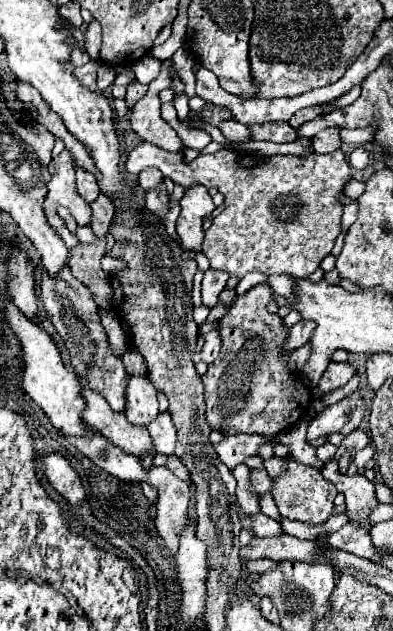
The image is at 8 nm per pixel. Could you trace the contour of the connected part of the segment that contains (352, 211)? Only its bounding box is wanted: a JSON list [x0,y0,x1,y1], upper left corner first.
[341,196,357,232]

